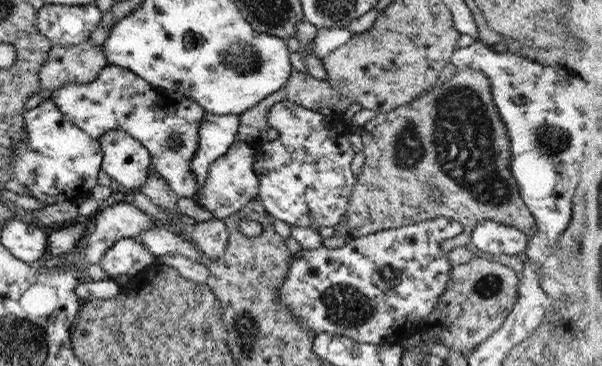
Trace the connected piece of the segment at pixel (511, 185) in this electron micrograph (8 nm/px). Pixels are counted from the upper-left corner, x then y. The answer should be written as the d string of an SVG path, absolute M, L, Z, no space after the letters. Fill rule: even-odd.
M469 67L459 68L450 80L432 86L430 91L420 94L408 104L375 114L365 122L364 127L357 130L365 157L360 173L355 176L345 214L333 227L333 236L355 239L442 217L458 228L453 237L439 244L444 253L468 244L472 229L478 223L512 226L520 229L528 240L535 231L536 222L520 198L515 180L510 174L509 142L489 88L490 82L482 72ZM430 188L440 191L441 203L430 201Z

